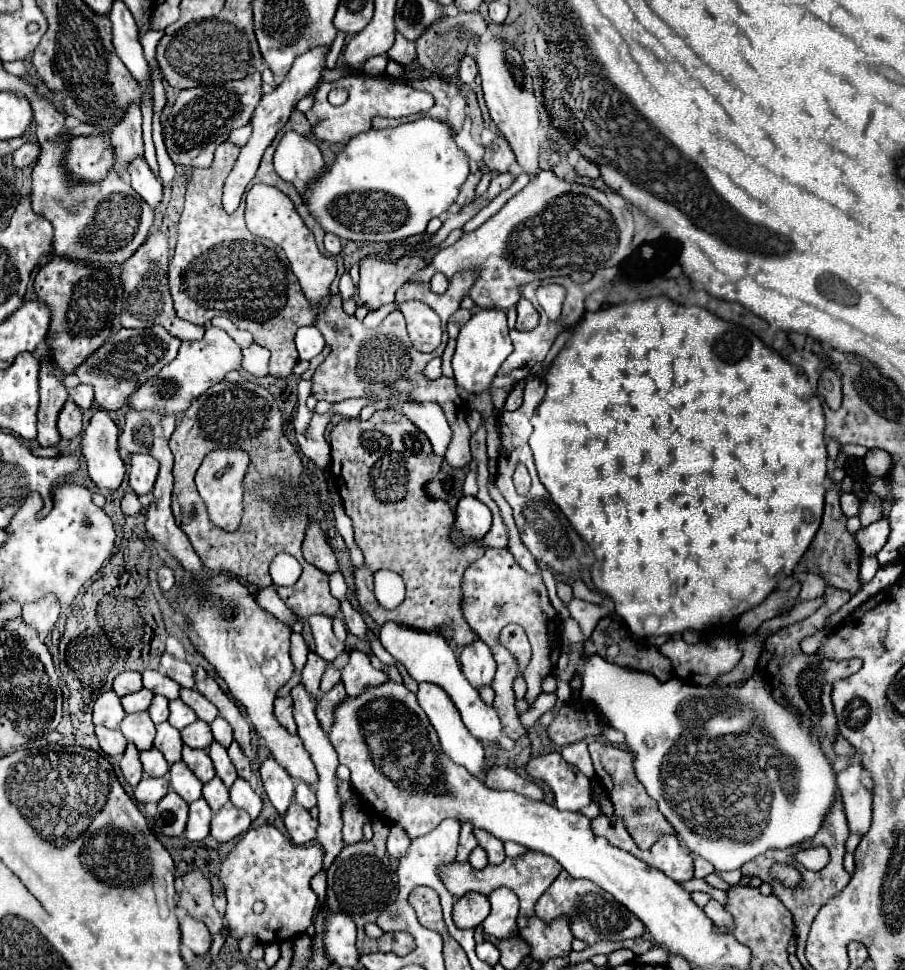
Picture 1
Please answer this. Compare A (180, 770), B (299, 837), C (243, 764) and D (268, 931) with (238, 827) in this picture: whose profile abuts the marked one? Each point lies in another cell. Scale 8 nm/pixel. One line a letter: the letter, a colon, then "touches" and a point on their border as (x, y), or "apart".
A: apart
B: apart
C: apart
D: touches (243, 834)

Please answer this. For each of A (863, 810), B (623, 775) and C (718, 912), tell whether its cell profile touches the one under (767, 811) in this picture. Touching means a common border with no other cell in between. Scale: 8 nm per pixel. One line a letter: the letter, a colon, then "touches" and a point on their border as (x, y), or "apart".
A: touches (838, 785)
B: touches (646, 791)
C: apart

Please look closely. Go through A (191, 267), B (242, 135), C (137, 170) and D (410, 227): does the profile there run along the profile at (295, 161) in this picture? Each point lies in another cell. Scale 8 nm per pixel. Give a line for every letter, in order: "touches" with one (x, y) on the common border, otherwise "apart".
A: touches (278, 173)
B: apart
C: apart
D: touches (311, 180)

